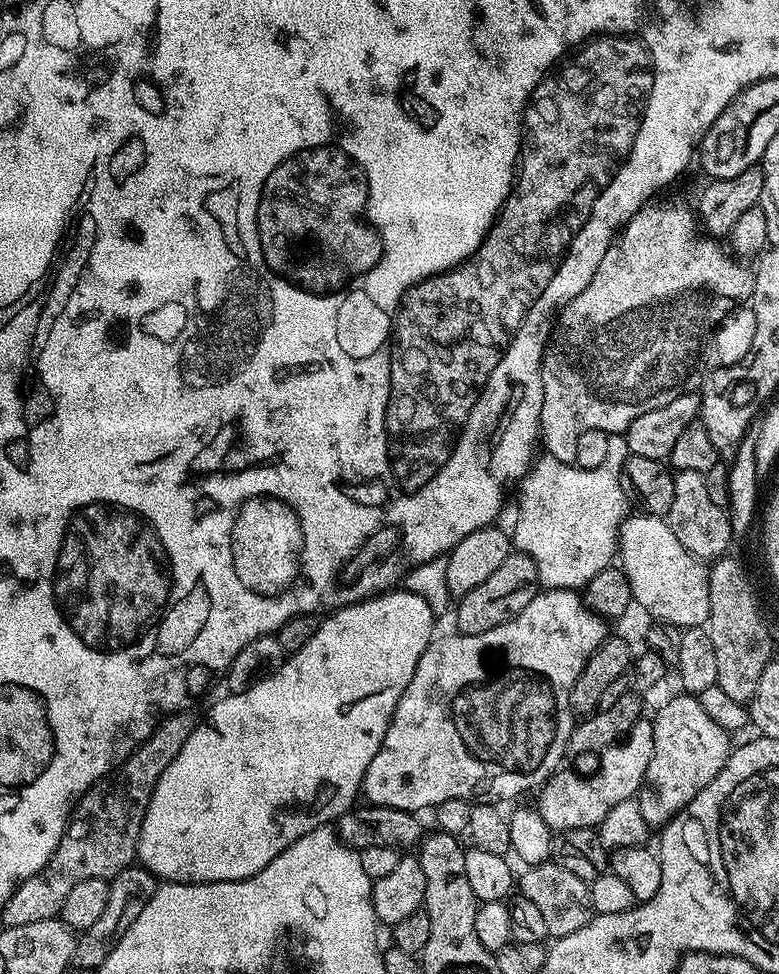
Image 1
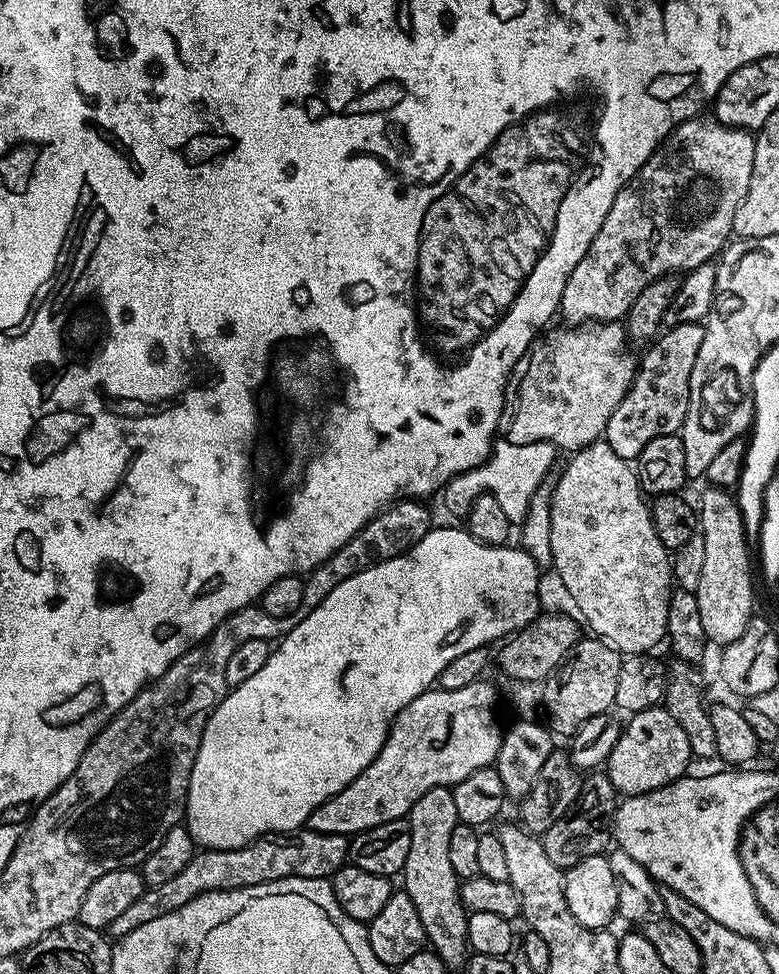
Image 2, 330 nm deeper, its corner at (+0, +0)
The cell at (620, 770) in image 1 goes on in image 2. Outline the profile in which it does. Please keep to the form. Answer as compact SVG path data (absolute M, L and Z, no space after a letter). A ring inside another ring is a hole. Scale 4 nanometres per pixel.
M653 706L631 713L629 724L623 725L618 742L606 761L610 782L621 797L627 798L658 790L673 784L689 771L688 763L694 760L690 741L682 726L663 706Z

